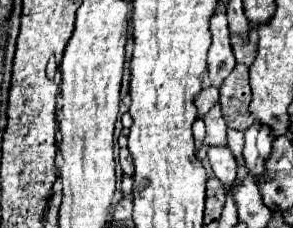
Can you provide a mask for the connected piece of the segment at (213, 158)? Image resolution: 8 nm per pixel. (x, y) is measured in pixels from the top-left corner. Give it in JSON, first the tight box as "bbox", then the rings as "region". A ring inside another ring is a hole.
{"bbox":[207,146,237,188],"region":[[[211,146],[209,152],[207,152],[207,158],[211,162],[211,168],[213,168],[215,176],[221,180],[221,184],[225,188],[229,188],[229,182],[233,182],[235,174],[237,174],[237,162],[235,162],[231,150],[227,146],[225,148]]]}

